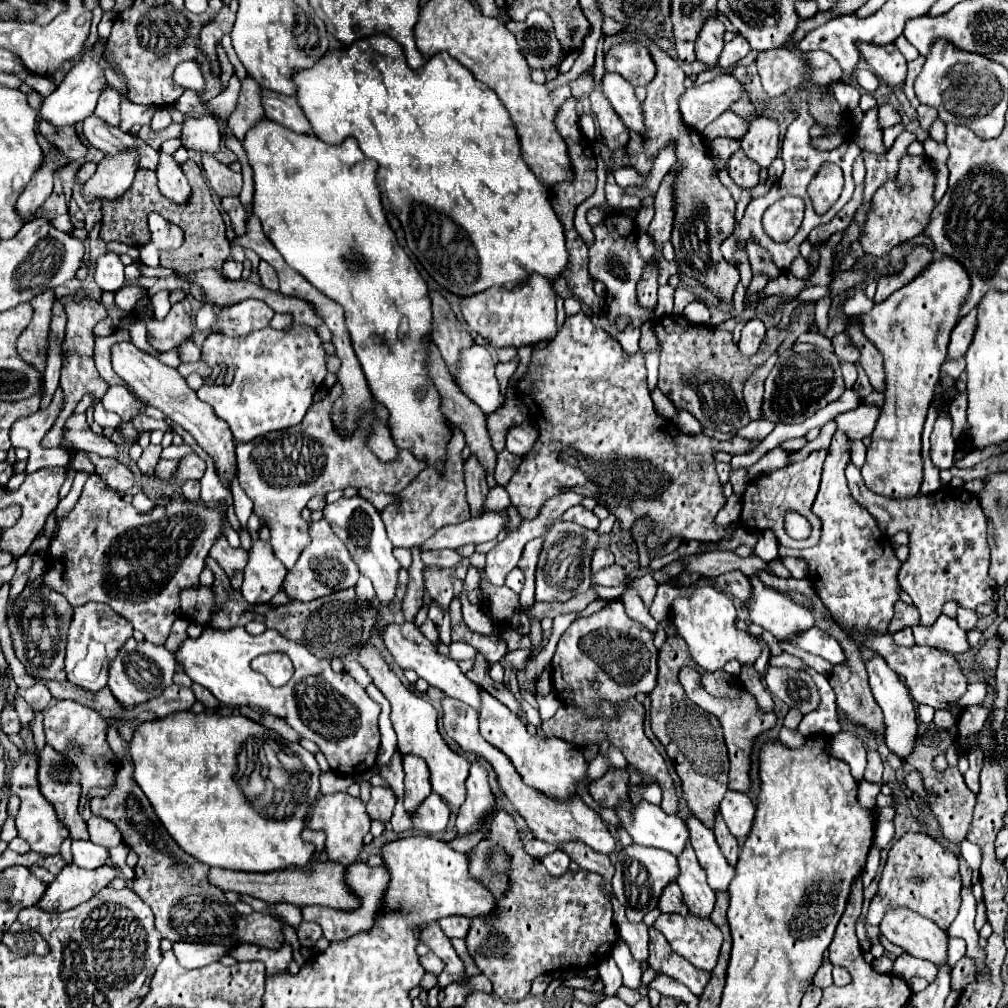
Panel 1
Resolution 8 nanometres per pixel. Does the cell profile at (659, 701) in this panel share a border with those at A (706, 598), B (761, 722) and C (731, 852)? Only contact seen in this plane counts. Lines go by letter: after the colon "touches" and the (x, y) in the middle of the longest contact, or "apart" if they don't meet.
A: touches (689, 651)
B: touches (709, 713)
C: touches (715, 822)

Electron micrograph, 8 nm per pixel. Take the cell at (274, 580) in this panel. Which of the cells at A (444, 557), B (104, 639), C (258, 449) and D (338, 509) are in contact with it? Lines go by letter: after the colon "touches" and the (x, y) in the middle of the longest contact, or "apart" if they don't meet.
A: apart
B: apart
C: touches (277, 556)
D: apart

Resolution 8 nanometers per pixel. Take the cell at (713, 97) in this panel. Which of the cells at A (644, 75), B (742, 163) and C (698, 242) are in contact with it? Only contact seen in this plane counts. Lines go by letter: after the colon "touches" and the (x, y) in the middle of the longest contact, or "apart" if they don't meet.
A: apart
B: apart
C: touches (682, 115)

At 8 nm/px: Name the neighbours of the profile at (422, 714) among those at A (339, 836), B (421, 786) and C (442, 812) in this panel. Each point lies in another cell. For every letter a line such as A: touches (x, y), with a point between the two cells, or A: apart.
A: apart
B: touches (425, 763)
C: touches (441, 798)

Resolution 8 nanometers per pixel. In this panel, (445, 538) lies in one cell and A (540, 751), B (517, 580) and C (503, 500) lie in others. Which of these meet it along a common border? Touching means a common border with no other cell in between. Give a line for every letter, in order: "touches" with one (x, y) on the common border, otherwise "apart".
A: apart
B: apart
C: touches (494, 511)

